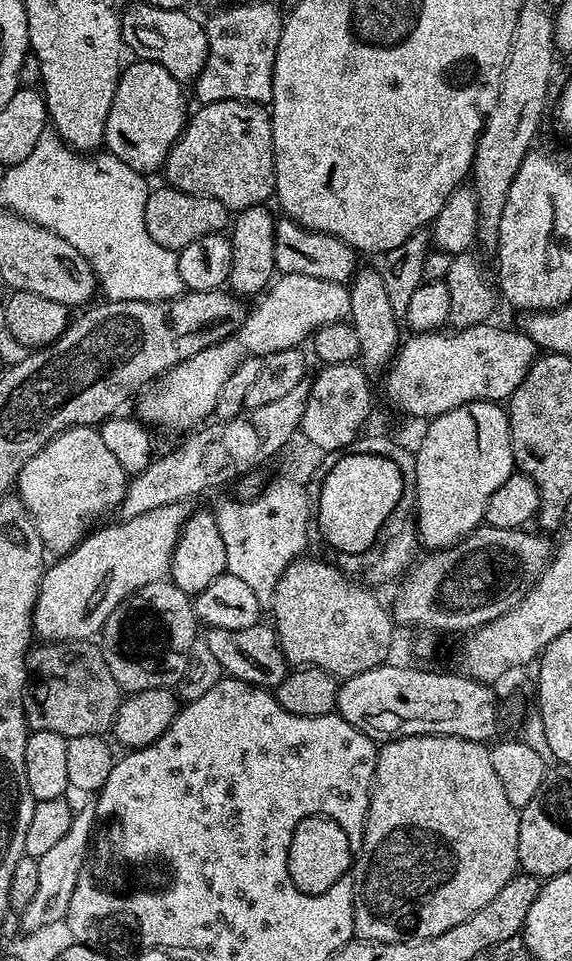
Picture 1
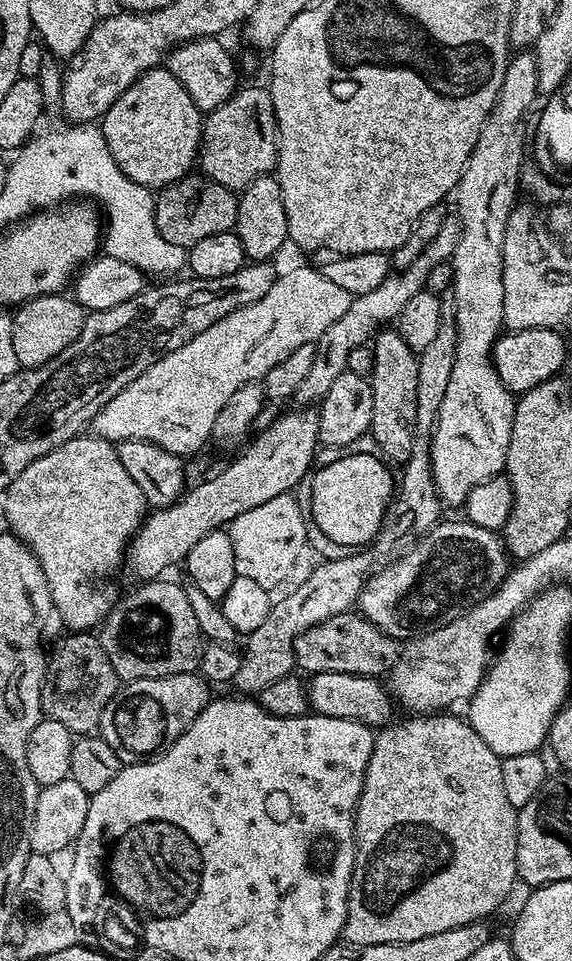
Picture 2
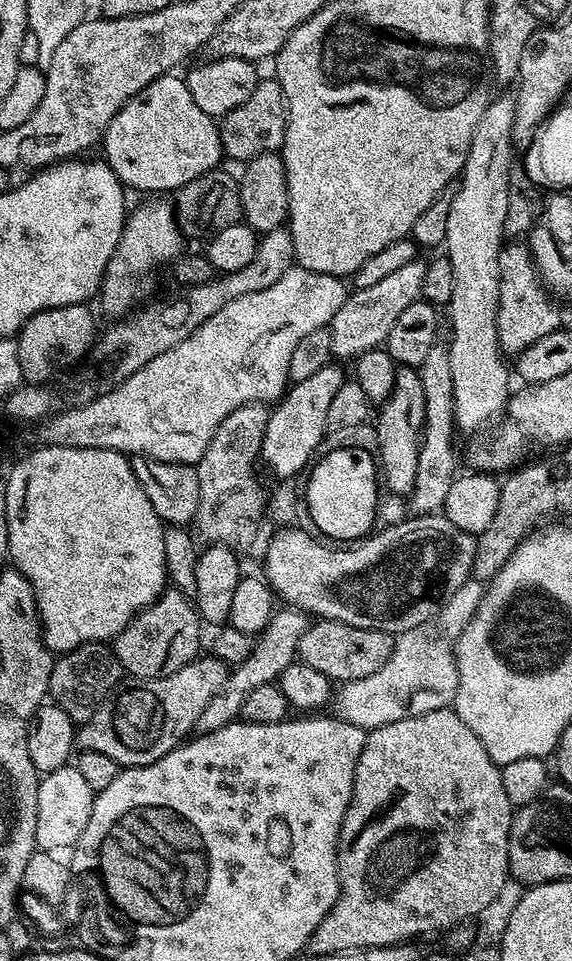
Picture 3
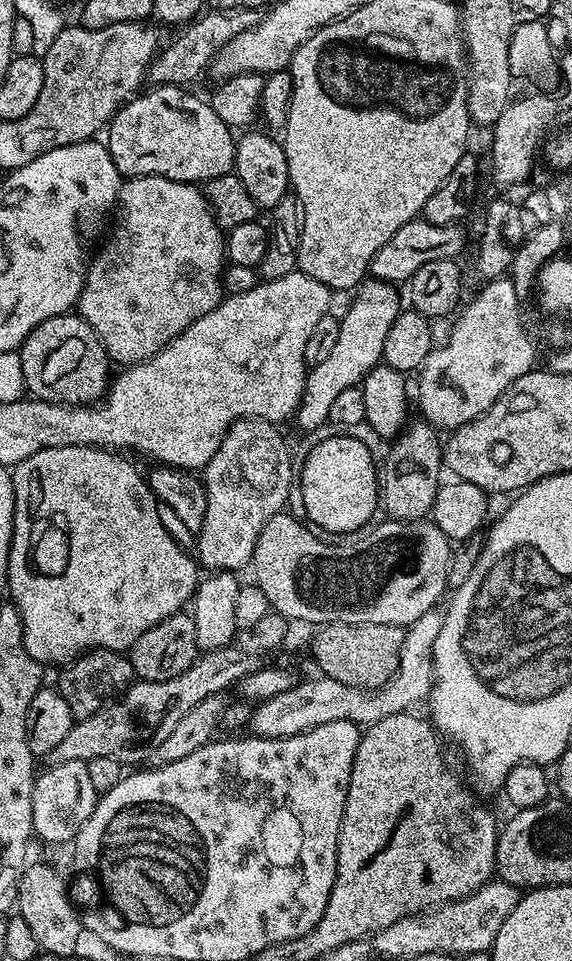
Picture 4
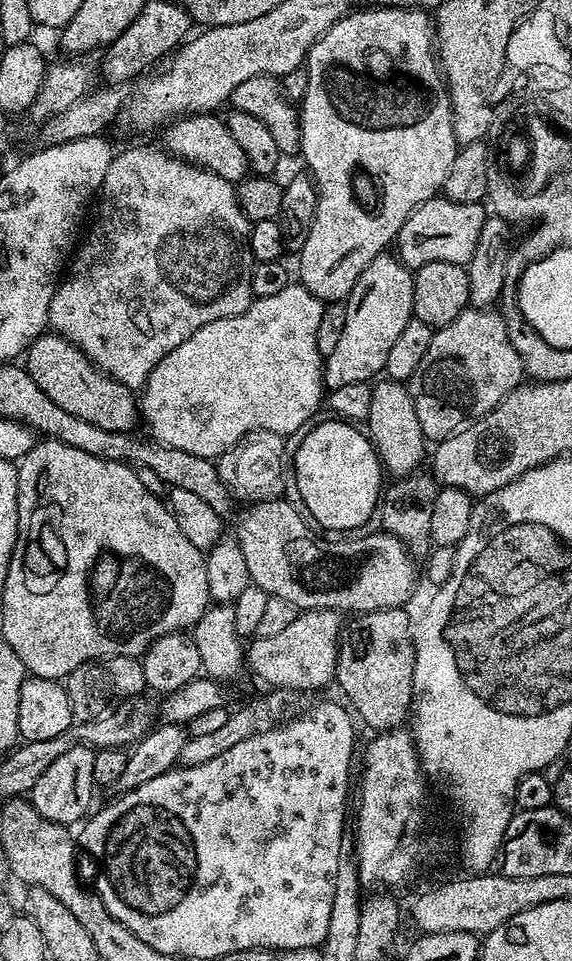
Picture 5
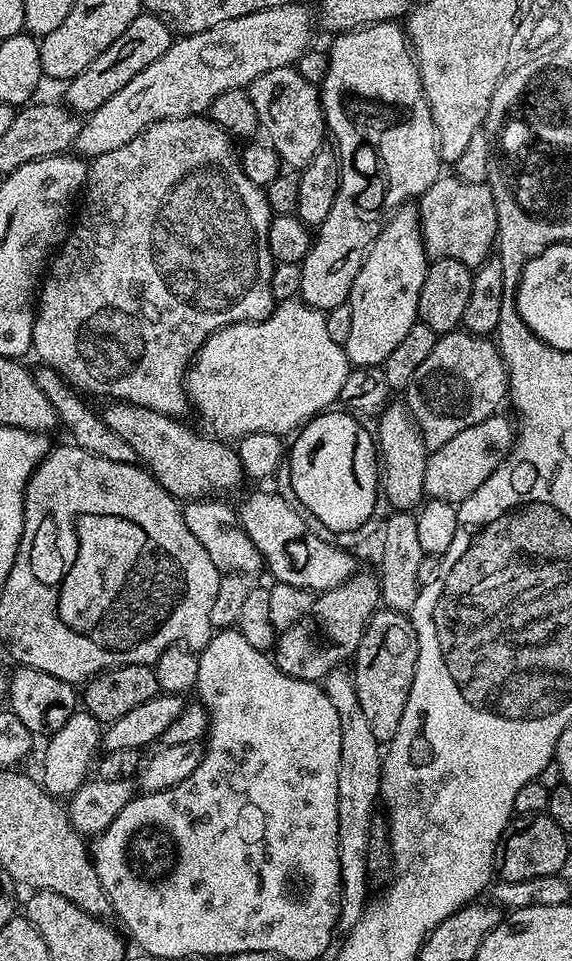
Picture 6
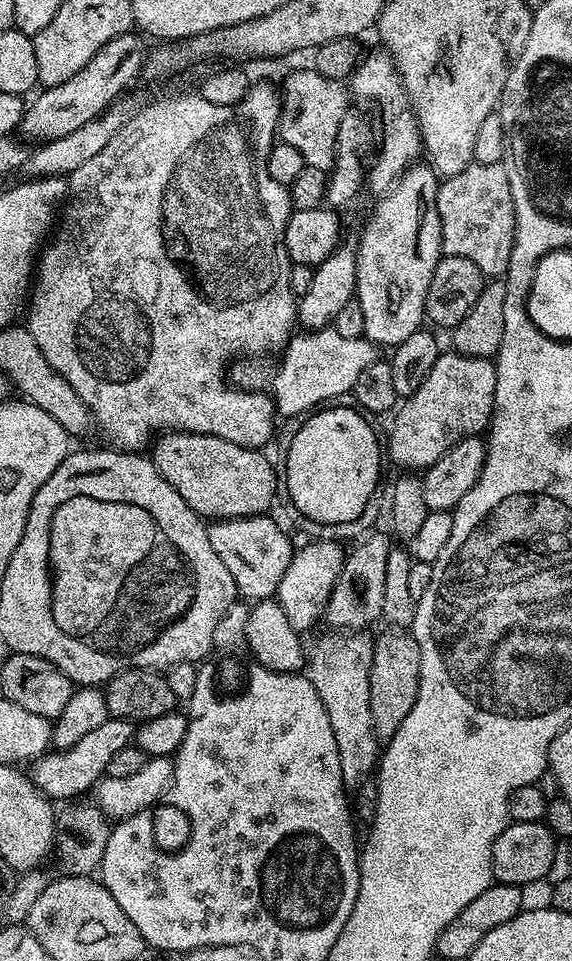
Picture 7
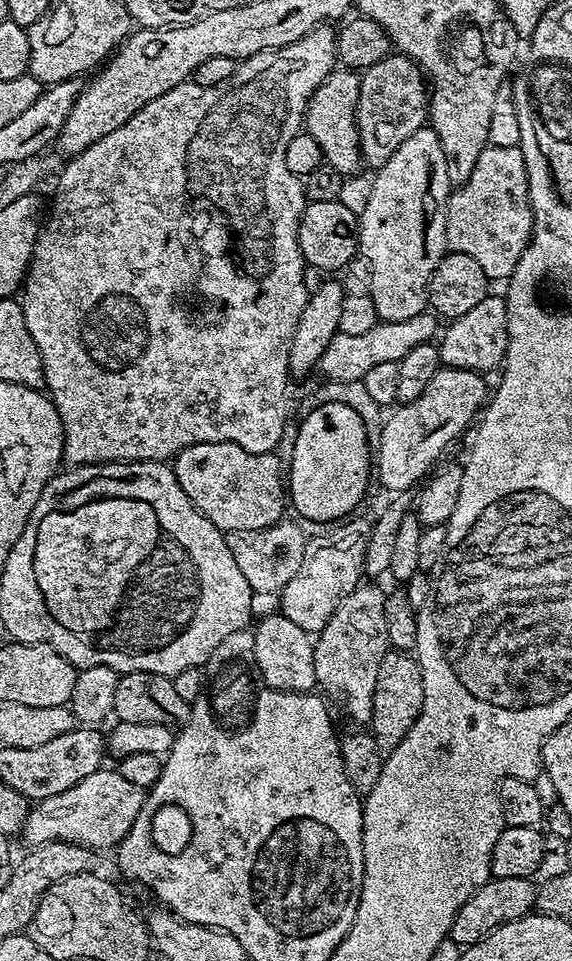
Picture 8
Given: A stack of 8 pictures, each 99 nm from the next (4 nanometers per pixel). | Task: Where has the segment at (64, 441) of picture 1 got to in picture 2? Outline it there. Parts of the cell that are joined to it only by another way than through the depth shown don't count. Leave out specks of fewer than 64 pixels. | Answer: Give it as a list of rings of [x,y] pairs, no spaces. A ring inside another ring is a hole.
[[[91,434],[62,442],[62,446],[50,450],[50,454],[42,454],[42,458],[30,462],[3,496],[7,527],[23,544],[30,546],[34,558],[38,558],[50,586],[53,609],[57,613],[60,611],[65,626],[73,633],[84,634],[92,627],[95,629],[114,607],[113,597],[108,597],[107,590],[95,588],[96,580],[110,575],[119,564],[121,567],[125,563],[126,549],[150,511],[142,489],[122,467],[116,444]]]

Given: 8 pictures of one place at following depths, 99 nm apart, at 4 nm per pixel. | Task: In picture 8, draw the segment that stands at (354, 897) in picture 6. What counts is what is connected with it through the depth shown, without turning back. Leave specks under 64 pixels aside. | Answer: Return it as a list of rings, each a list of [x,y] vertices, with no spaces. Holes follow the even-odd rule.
[[[361,583],[341,602],[338,610],[334,610],[330,622],[314,640],[316,683],[336,699],[337,706],[358,724],[356,726],[371,725],[378,666],[382,666],[382,658],[386,658],[390,650],[383,614],[385,595],[385,589]]]

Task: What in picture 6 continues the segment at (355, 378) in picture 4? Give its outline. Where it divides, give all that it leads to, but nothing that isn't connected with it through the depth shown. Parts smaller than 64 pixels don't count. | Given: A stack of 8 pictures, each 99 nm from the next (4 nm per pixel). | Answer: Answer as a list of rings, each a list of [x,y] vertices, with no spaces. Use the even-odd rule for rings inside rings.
[[[405,203],[388,217],[378,238],[372,243],[364,259],[362,270],[358,270],[358,278],[354,278],[354,286],[350,303],[350,338],[346,338],[344,353],[348,355],[349,365],[357,368],[370,368],[383,365],[391,352],[398,347],[398,342],[406,338],[406,333],[418,322],[418,294],[422,294],[422,282],[426,278],[426,270],[430,257],[424,253],[424,239],[420,233],[420,214],[417,205]]]

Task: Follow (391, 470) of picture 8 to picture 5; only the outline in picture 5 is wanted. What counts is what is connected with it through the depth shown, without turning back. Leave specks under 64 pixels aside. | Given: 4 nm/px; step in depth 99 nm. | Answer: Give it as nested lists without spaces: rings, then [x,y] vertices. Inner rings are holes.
[[[471,306],[465,308],[462,314],[458,314],[458,318],[454,318],[454,322],[450,322],[450,326],[437,328],[433,331],[430,350],[426,350],[426,358],[422,358],[422,363],[418,365],[418,370],[414,370],[410,381],[412,397],[414,398],[414,410],[418,410],[418,422],[422,425],[422,434],[425,441],[439,442],[445,440],[453,436],[455,432],[461,432],[465,426],[473,424],[475,420],[481,420],[487,412],[498,406],[498,402],[502,402],[502,398],[506,398],[506,394],[510,394],[510,390],[517,388],[525,379],[525,376],[524,360],[518,354],[518,350],[514,350],[514,346],[510,342],[510,334],[503,315],[492,308],[473,308]]]

